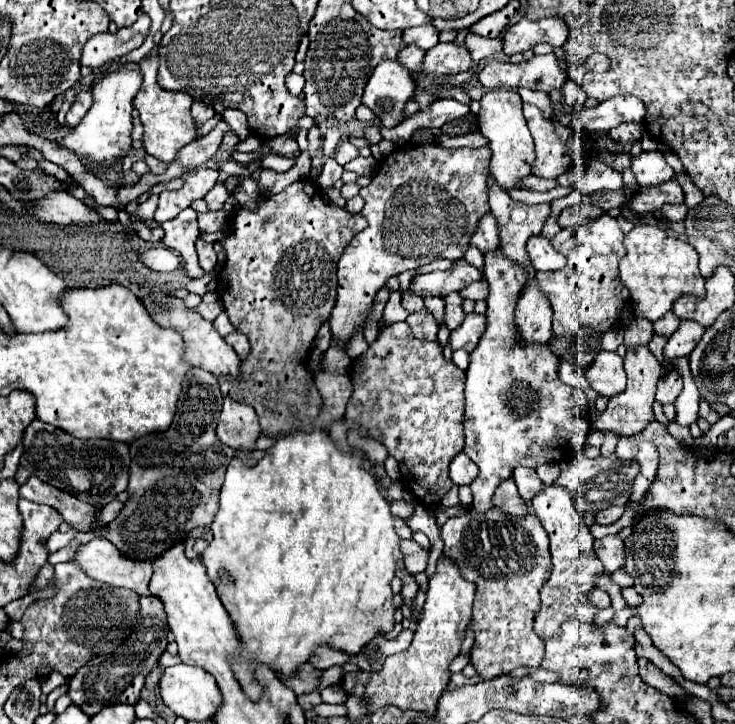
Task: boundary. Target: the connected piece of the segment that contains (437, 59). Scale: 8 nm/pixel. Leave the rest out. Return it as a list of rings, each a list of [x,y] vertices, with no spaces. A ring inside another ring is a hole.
[[[437,44],[435,48],[425,52],[423,64],[419,72],[413,72],[413,80],[419,78],[439,78],[447,74],[467,72],[471,66],[471,56],[467,48],[459,48],[457,44]]]

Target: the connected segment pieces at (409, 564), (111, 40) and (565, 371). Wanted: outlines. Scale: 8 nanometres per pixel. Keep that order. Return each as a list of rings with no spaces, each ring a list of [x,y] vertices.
[[[401,540],[404,567],[409,574],[418,574],[427,566],[429,552],[423,550],[415,540]]]
[[[143,14],[133,26],[119,28],[117,34],[103,32],[99,36],[93,36],[83,46],[81,66],[89,66],[97,72],[103,64],[123,58],[125,54],[129,54],[131,50],[143,44],[145,36],[149,34],[149,26],[151,26],[151,18]]]
[[[573,360],[561,361],[559,377],[565,384],[582,389],[586,394],[588,401],[592,402],[591,406],[595,407],[598,394],[589,386],[589,383],[581,372],[576,373],[576,365]]]

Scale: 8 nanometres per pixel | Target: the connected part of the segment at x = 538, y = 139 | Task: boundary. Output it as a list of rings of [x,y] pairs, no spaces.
[[[523,104],[523,114],[535,138],[537,158],[531,166],[531,174],[547,180],[557,180],[571,168],[571,154],[567,152],[567,144],[559,138],[553,122],[549,122],[537,106]]]

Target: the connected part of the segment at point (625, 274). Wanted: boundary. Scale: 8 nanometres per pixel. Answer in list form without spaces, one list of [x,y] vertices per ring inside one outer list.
[[[641,224],[635,226],[623,240],[625,256],[619,260],[621,282],[631,290],[631,308],[635,316],[647,318],[651,322],[659,320],[665,312],[671,310],[673,300],[683,294],[703,296],[705,278],[697,268],[695,248],[671,230],[661,230],[657,226]]]

